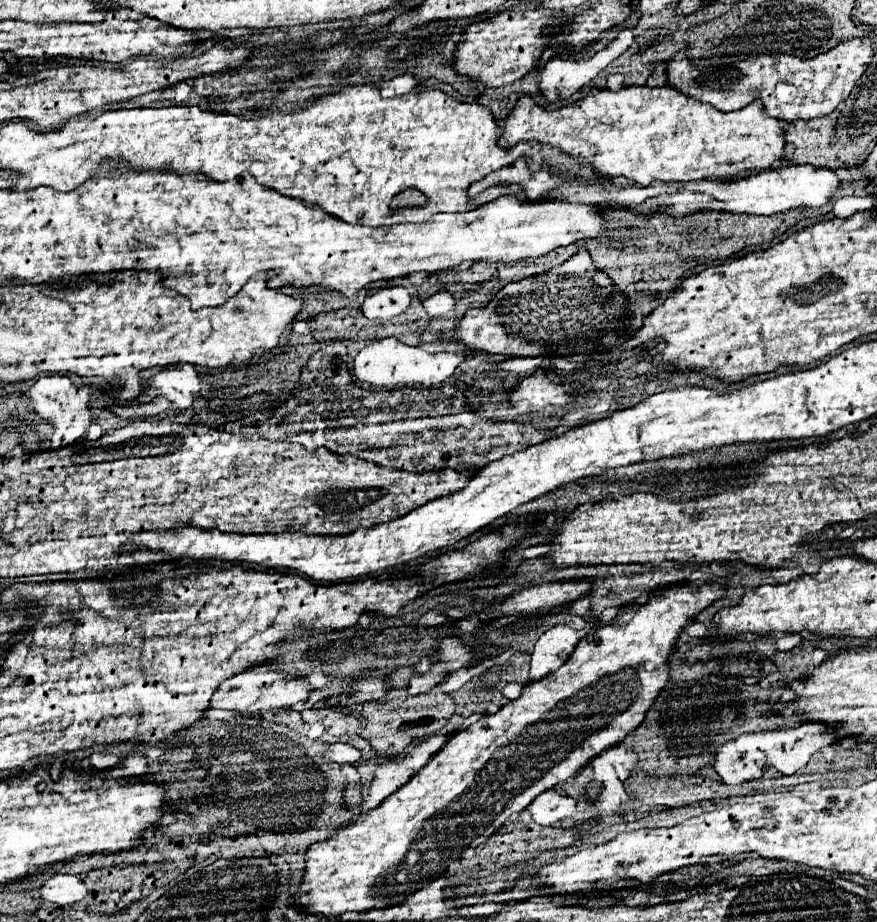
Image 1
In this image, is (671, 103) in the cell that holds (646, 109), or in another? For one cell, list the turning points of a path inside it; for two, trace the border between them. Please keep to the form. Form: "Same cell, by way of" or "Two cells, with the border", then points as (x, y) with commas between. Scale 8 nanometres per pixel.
Same cell, by way of (673, 108)

